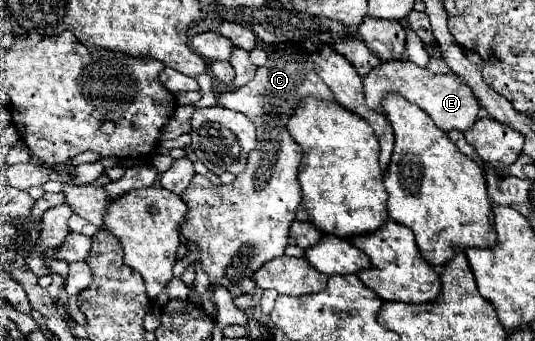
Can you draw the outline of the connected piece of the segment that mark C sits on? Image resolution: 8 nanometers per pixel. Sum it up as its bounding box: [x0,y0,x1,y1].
[178,46,334,298]

